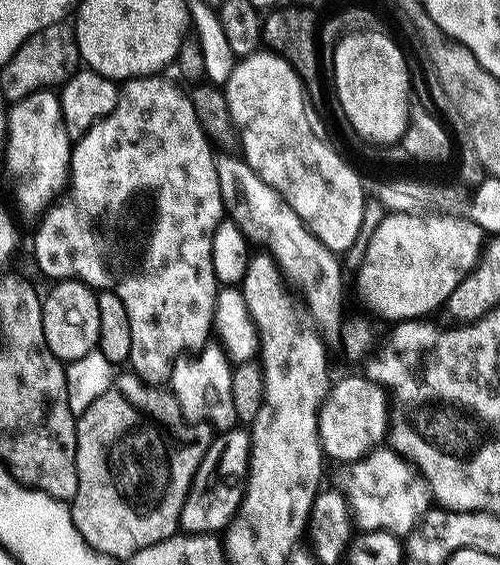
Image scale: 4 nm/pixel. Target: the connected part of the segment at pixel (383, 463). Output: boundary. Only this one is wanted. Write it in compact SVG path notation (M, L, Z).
M389 446L374 448L361 460L351 463L348 470L350 477L346 480L344 490L359 529L368 532L381 530L406 538L421 525L426 513L431 511L432 495L425 478L416 474L415 469Z

